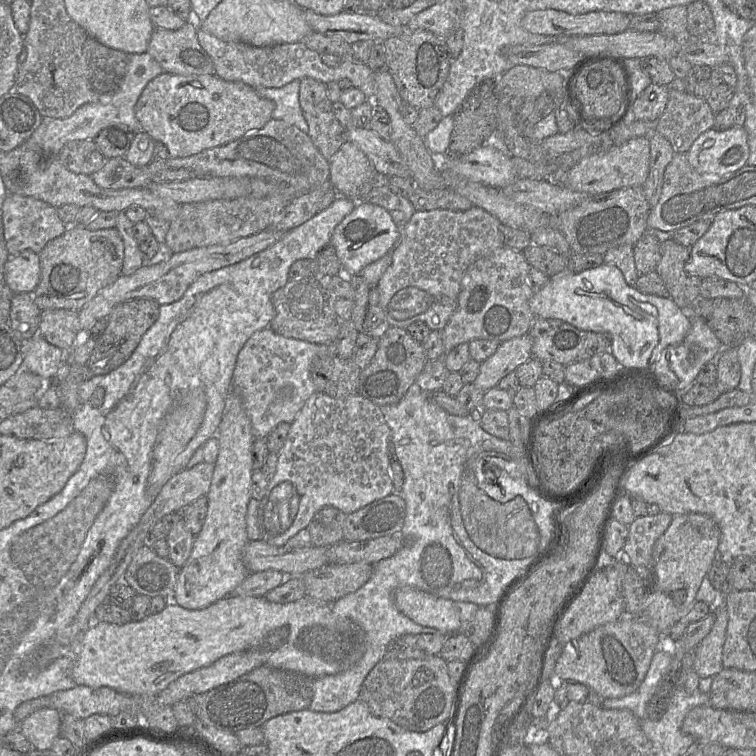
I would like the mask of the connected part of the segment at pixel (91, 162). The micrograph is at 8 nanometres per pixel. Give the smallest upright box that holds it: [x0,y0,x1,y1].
[58,140,107,177]

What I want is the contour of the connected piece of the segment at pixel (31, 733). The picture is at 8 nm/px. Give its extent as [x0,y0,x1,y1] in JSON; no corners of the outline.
[19,707,62,749]

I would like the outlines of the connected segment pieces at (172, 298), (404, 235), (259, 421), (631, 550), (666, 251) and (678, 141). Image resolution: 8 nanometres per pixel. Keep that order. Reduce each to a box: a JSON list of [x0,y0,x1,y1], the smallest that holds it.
[[78,228,286,337],[377,207,504,330],[232,327,335,439],[620,512,672,571],[656,238,702,310],[654,89,714,153]]

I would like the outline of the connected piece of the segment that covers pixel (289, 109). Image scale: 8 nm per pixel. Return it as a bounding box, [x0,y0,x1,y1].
[254,79,308,133]

